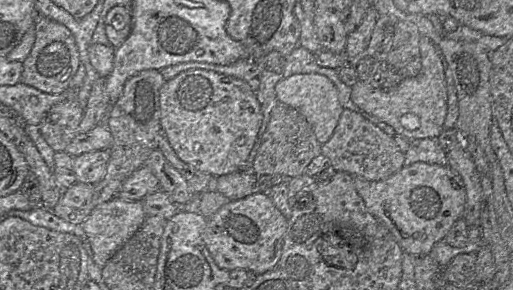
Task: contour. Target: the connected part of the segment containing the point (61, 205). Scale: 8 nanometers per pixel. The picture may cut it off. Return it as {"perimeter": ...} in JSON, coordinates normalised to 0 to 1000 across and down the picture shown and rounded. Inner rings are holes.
{"perimeter":[[[148,624],[121,659],[121,672],[99,724],[101,734],[140,772],[158,772],[181,721],[183,634]]]}

